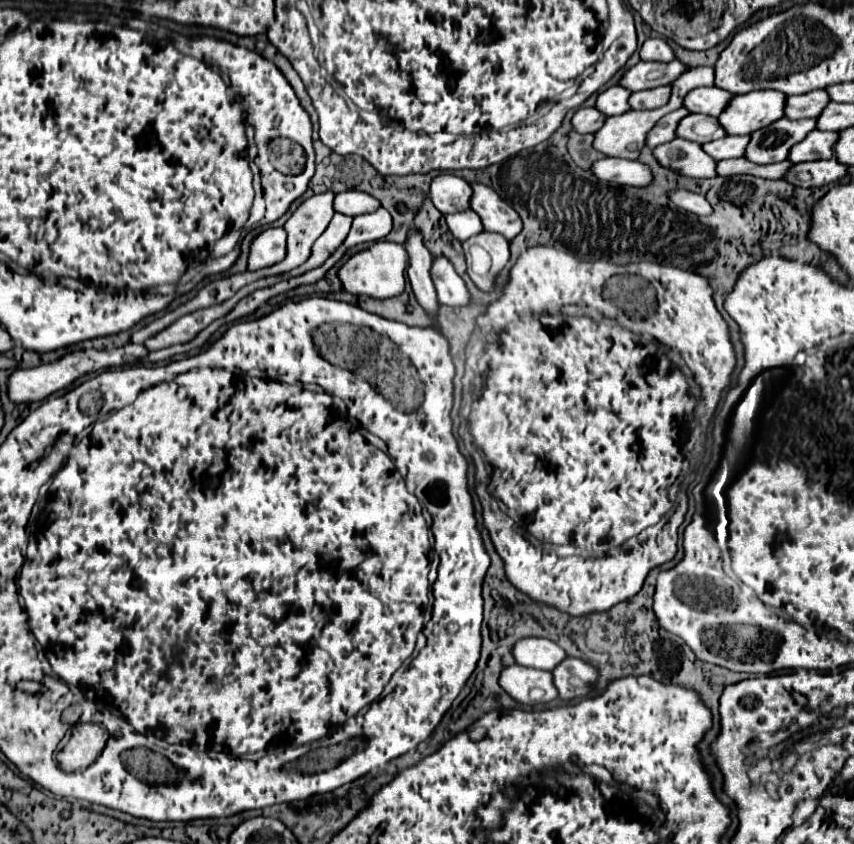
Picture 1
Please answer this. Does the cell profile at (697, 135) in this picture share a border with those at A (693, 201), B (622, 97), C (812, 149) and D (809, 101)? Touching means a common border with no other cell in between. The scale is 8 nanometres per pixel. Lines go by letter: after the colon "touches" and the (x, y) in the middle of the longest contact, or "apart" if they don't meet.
A: apart
B: apart
C: apart
D: apart

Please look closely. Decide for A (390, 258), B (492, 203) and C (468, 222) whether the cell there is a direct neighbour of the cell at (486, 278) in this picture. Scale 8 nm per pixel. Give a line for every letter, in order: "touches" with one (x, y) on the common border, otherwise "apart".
A: apart
B: touches (498, 233)
C: touches (472, 236)

